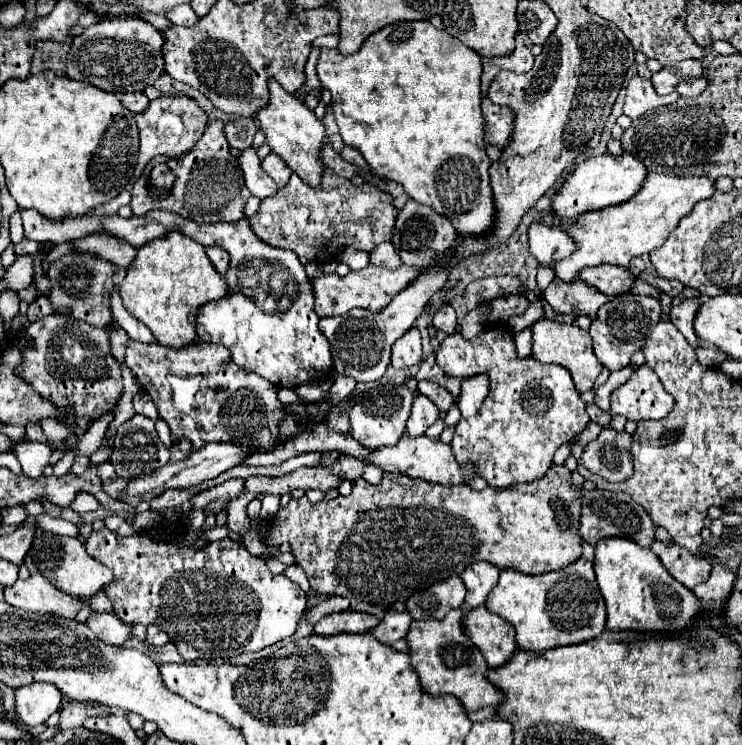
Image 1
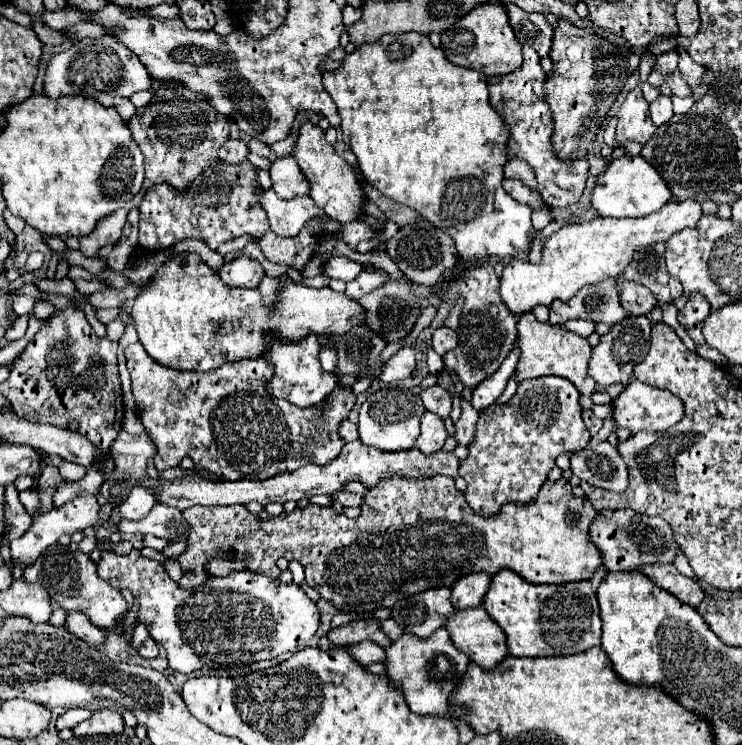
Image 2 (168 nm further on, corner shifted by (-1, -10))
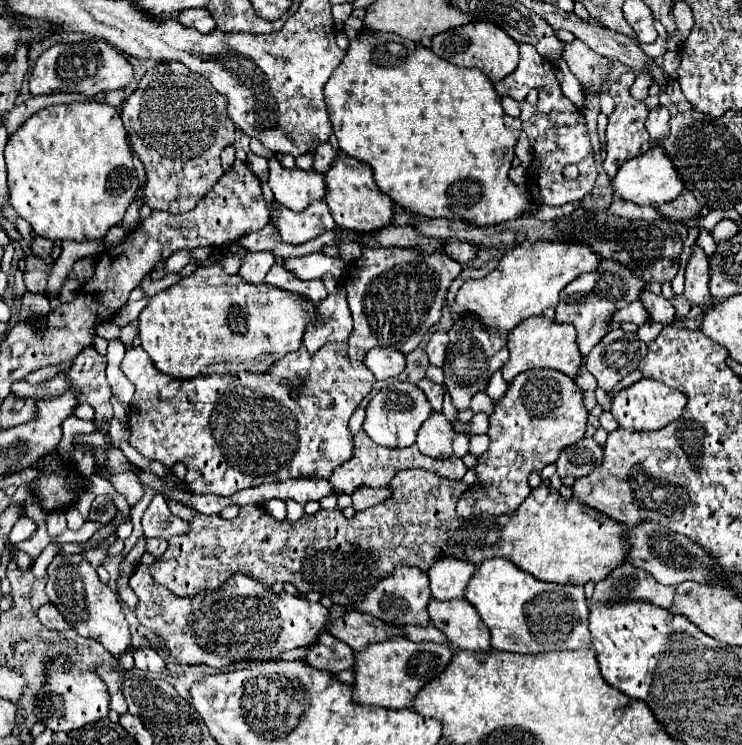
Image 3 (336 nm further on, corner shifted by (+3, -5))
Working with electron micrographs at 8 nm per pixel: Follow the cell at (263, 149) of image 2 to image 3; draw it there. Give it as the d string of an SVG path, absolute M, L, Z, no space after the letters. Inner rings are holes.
M251 151L247 152L246 163L251 171L259 178L261 183L266 183L269 178L268 160Z

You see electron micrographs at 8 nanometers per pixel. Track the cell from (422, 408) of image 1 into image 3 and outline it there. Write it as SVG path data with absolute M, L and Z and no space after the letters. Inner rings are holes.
M432 413L432 419L428 419L428 423L420 429L416 445L428 457L448 459L452 457L452 439L454 431L448 419L442 413Z

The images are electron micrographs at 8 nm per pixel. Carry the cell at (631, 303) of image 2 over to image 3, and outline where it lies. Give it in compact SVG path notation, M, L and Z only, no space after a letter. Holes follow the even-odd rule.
M646 289L644 295L640 295L640 301L648 309L652 321L662 323L662 325L672 325L676 321L676 309L674 309L674 305L668 299L664 299L662 295L654 295L654 293L650 293Z

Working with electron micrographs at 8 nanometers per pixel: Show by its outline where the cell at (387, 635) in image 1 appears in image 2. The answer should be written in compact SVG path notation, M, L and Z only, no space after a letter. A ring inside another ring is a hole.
M364 640L360 644L352 644L352 646L346 646L346 648L364 666L370 666L374 662L382 662L386 658L386 650L378 644L372 644L372 640Z

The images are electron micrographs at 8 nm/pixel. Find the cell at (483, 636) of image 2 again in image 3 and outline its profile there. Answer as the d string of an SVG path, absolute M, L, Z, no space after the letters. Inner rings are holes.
M466 599L428 603L428 615L432 625L440 629L448 641L468 651L488 651L488 629L480 623L474 607Z

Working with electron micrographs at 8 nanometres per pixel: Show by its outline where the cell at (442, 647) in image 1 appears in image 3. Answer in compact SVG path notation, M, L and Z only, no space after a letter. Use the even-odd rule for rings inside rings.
M390 637L378 643L370 643L364 651L356 653L354 663L354 683L352 683L352 701L362 705L376 705L386 709L404 709L410 707L414 695L452 659L452 651L436 643L414 643L406 637Z

